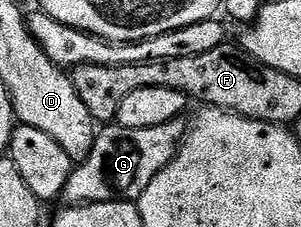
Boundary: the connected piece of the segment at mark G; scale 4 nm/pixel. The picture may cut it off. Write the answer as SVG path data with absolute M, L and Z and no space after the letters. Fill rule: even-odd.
M184 117L166 121L166 125L150 125L150 129L126 129L119 125L101 126L97 130L96 140L90 153L73 166L64 186L63 202L68 205L79 205L81 203L118 203L139 200L146 185L150 185L150 181L154 181L154 177L158 177L158 173L162 173L162 169L166 169L170 161L174 161L174 157L180 151L180 144L187 136L189 126L189 120Z

